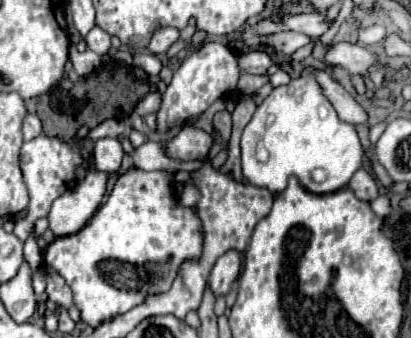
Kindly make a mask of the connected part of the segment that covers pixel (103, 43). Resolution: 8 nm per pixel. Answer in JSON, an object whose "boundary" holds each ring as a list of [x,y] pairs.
{"boundary":[[[94,26],[94,28],[86,34],[84,40],[86,40],[88,48],[94,50],[96,54],[100,54],[100,56],[104,56],[104,54],[108,52],[108,48],[110,48],[110,34],[104,32],[100,26]]]}

